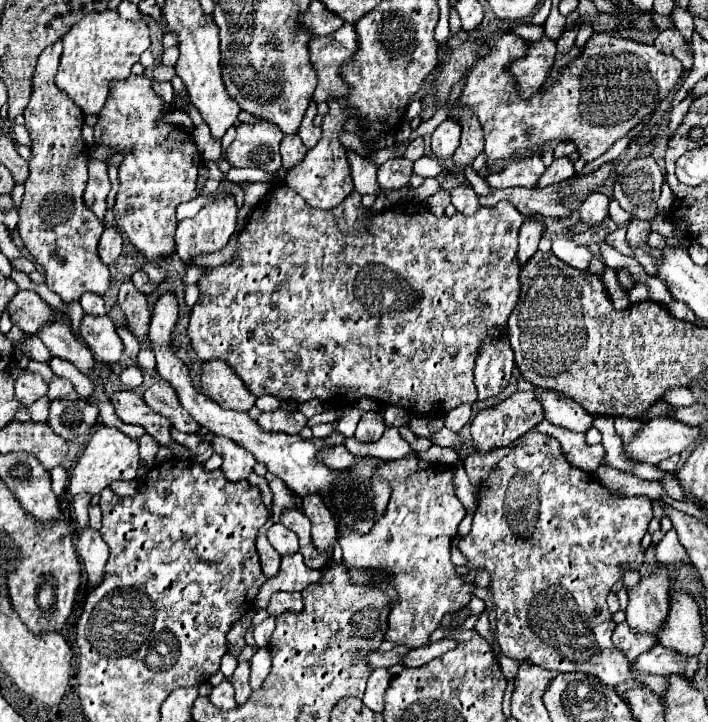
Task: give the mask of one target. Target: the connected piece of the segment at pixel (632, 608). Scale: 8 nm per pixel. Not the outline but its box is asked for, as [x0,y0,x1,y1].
[626,568,668,640]

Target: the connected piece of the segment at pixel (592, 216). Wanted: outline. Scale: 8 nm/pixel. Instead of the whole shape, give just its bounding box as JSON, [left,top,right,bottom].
[580,192,610,226]

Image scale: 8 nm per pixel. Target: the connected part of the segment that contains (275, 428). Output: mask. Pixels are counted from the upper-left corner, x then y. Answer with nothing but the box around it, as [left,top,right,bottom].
[258,410,306,435]

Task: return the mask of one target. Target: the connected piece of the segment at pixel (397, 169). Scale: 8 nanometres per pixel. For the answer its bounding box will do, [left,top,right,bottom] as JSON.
[378,158,412,188]

